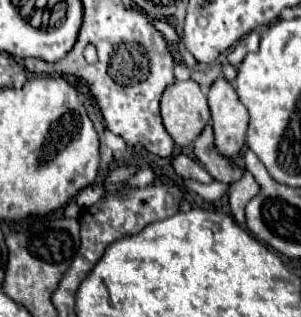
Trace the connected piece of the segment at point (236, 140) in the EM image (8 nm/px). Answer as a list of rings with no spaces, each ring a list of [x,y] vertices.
[[[226,78],[214,80],[208,92],[208,106],[214,122],[214,142],[222,156],[236,158],[244,146],[248,112]]]

